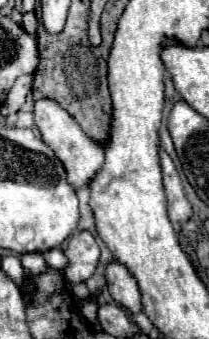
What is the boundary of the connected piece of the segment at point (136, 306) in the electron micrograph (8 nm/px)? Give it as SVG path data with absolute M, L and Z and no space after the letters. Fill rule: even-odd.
M113 262L105 268L105 276L107 276L111 298L129 314L141 312L141 294L135 278L127 272L127 268L119 262Z

